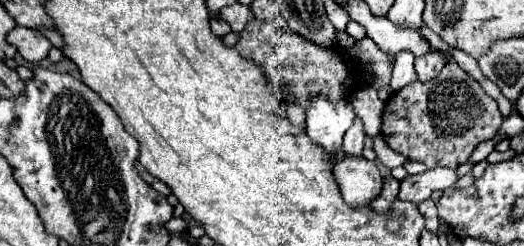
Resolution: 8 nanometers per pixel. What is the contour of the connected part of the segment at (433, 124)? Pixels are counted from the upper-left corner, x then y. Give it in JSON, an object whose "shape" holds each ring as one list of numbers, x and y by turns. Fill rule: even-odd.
{"shape":[[449,62,441,74,431,82,413,82,401,88,385,106,383,114,383,138,387,144,409,160,423,162,427,168,437,166,461,166,471,156,473,148,495,136,501,126,501,112,497,102,485,94,485,90,475,82,459,64],[431,92,441,98,441,102,431,100],[451,112,453,118,439,118]]}

